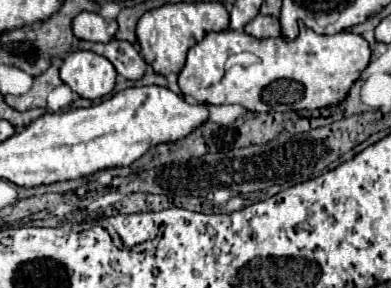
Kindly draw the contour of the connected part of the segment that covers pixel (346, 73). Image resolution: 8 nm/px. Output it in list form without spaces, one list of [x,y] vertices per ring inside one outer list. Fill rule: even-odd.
[[[302,26],[300,34],[294,40],[284,40],[282,36],[278,38],[264,38],[258,40],[246,32],[236,32],[236,30],[224,30],[224,32],[210,32],[206,34],[196,46],[188,50],[188,60],[182,72],[178,74],[178,86],[184,96],[194,98],[200,104],[210,104],[210,106],[228,106],[228,104],[240,104],[250,112],[286,112],[286,110],[314,110],[322,106],[330,106],[340,102],[354,80],[360,76],[360,72],[368,66],[370,60],[370,46],[368,42],[352,32],[338,32],[334,36],[320,36],[314,30]],[[255,55],[260,61],[248,67],[240,65],[241,59],[247,61],[247,57]],[[226,64],[233,65],[227,68]]]

